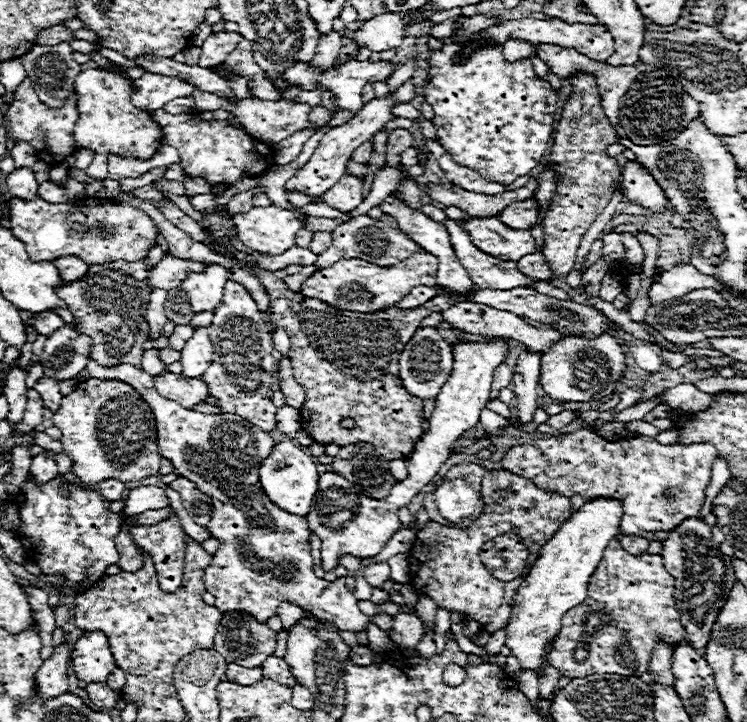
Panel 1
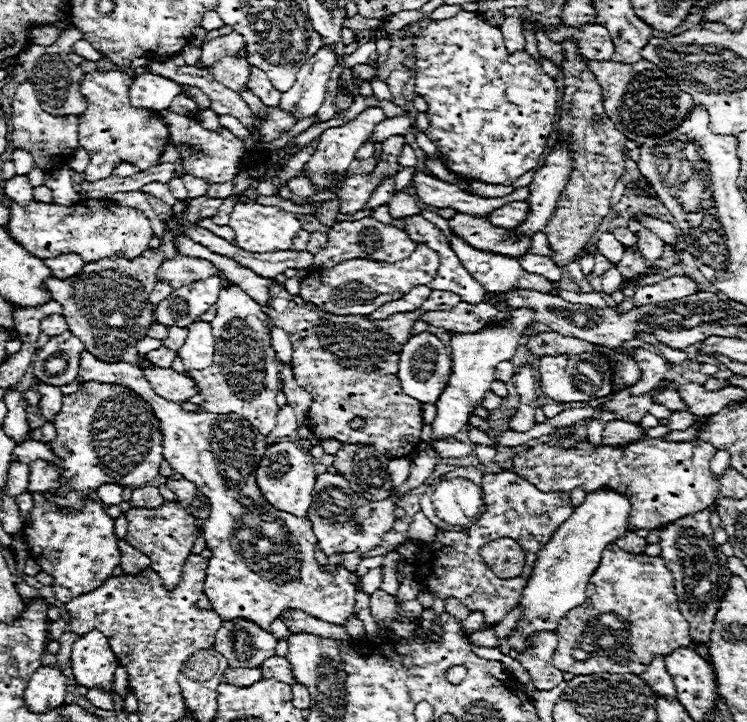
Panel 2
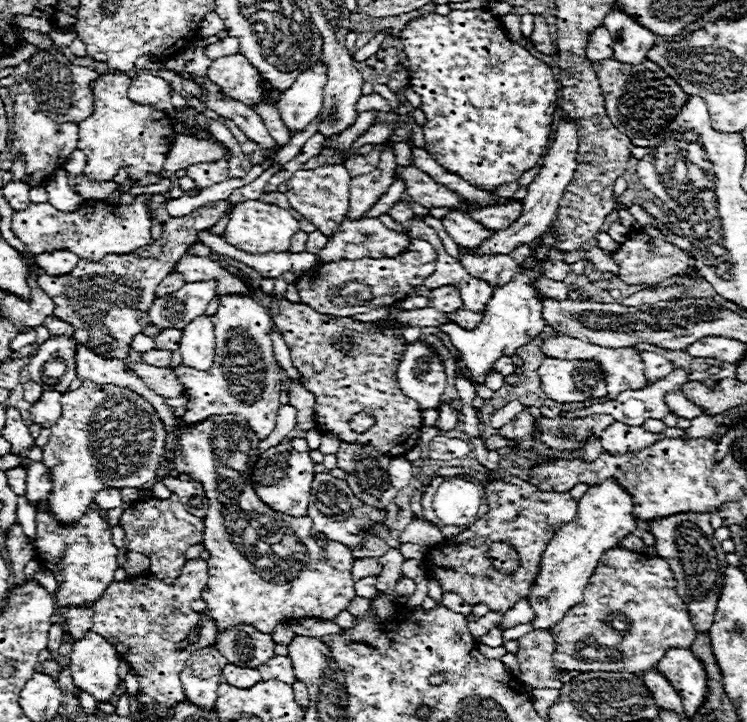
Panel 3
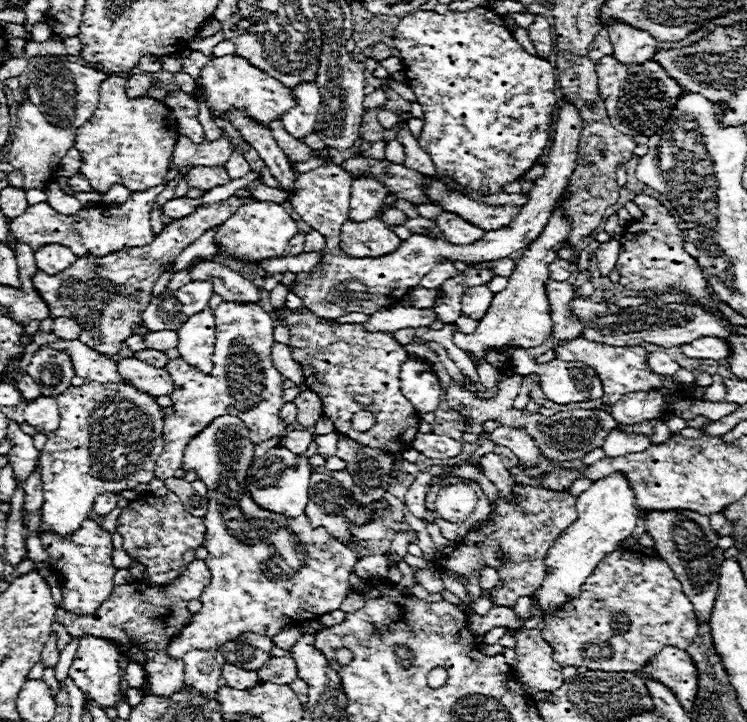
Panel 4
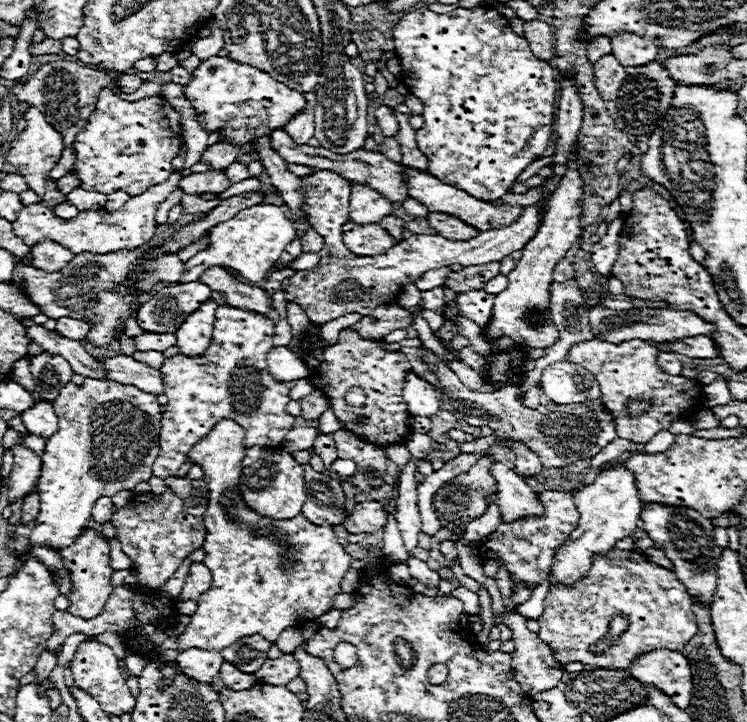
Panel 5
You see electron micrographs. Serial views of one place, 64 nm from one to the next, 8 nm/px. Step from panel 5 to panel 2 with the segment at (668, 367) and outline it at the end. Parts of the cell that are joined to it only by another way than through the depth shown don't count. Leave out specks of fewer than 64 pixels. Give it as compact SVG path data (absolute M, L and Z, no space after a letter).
M634 348L634 358L642 370L642 377L638 383L629 388L632 395L641 395L656 387L657 383L664 378L668 364L662 356L644 350L644 348Z

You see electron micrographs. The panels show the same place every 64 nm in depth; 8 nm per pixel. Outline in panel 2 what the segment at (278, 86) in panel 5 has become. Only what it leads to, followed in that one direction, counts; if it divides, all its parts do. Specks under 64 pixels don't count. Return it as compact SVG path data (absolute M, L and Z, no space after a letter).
M228 56L216 62L214 66L210 66L208 70L216 76L216 80L220 80L222 84L228 84L228 88L236 92L240 92L248 82L248 62L236 56Z

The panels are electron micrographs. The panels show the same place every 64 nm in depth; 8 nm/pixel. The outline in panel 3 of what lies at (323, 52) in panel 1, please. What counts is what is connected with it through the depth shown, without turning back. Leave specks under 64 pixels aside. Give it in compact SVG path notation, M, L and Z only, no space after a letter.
M318 60L310 68L304 68L294 86L280 96L276 106L288 130L304 130L320 114L324 104L324 84L328 82L326 72L328 66Z

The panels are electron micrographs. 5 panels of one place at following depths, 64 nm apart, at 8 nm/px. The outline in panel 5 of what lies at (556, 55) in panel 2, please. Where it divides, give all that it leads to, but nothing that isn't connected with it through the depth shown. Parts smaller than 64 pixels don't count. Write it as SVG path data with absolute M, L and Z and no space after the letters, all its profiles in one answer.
M530 20L524 22L526 40L536 56L540 60L550 60L554 56L554 44L552 44L552 28L544 20Z

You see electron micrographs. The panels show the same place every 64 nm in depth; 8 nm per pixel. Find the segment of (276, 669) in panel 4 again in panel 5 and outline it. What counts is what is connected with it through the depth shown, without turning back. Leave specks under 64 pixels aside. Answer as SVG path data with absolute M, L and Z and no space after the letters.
M284 654L276 660L266 660L264 666L256 672L256 680L260 684L288 684L300 672L300 666L292 654Z

